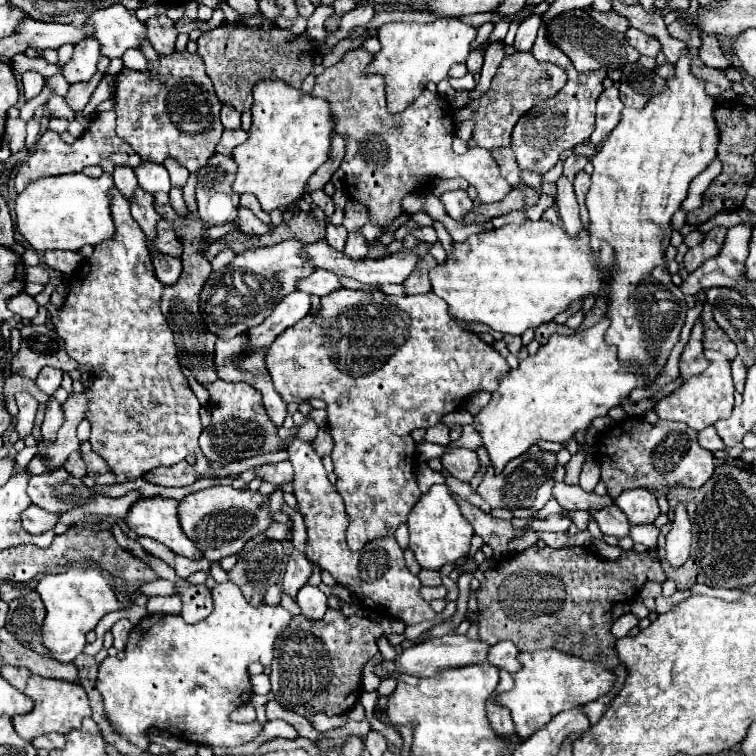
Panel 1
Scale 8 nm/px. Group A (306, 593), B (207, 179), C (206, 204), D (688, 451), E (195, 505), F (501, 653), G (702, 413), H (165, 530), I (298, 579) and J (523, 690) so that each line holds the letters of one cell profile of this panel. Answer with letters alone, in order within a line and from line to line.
A
B C
D
E
F
G
H
I
J

